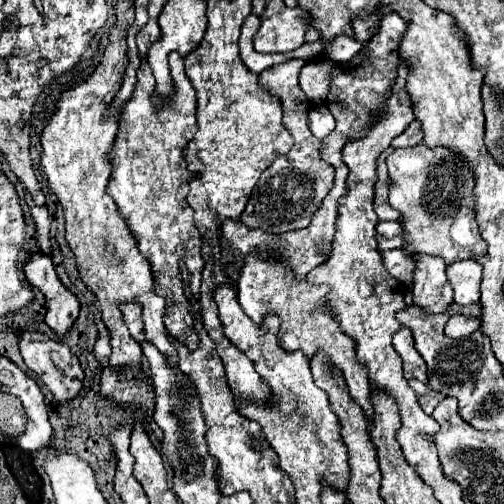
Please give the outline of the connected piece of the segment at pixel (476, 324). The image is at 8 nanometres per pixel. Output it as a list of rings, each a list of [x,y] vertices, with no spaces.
[[[453,314],[445,324],[445,334],[449,338],[465,338],[481,328],[481,320],[465,314]]]

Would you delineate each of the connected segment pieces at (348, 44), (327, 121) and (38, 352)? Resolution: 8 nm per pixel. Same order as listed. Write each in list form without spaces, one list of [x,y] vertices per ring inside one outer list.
[[[337,36],[325,48],[325,58],[334,63],[343,63],[351,60],[363,48],[361,42],[349,36]]]
[[[325,106],[309,110],[309,130],[313,132],[315,138],[323,140],[329,132],[333,132],[333,128],[335,128],[335,118]]]
[[[19,330],[17,340],[19,340],[21,356],[23,356],[25,364],[29,366],[29,370],[33,370],[47,384],[47,388],[53,392],[53,396],[59,402],[71,400],[79,394],[81,384],[83,384],[83,368],[79,364],[79,358],[73,356],[71,350],[63,342],[51,340],[49,336],[35,332],[35,330]]]

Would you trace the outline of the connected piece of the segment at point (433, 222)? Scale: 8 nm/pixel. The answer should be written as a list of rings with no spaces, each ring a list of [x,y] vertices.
[[[417,144],[411,148],[397,148],[387,156],[389,176],[393,186],[389,190],[389,204],[401,214],[405,246],[403,252],[417,258],[417,254],[439,256],[445,264],[483,256],[487,250],[479,234],[473,208],[473,170],[451,148],[425,148]]]

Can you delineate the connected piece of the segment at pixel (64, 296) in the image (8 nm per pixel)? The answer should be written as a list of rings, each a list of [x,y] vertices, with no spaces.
[[[31,252],[23,270],[29,284],[39,288],[45,296],[45,322],[59,336],[63,336],[79,316],[79,300],[57,278],[51,256],[43,252]]]

